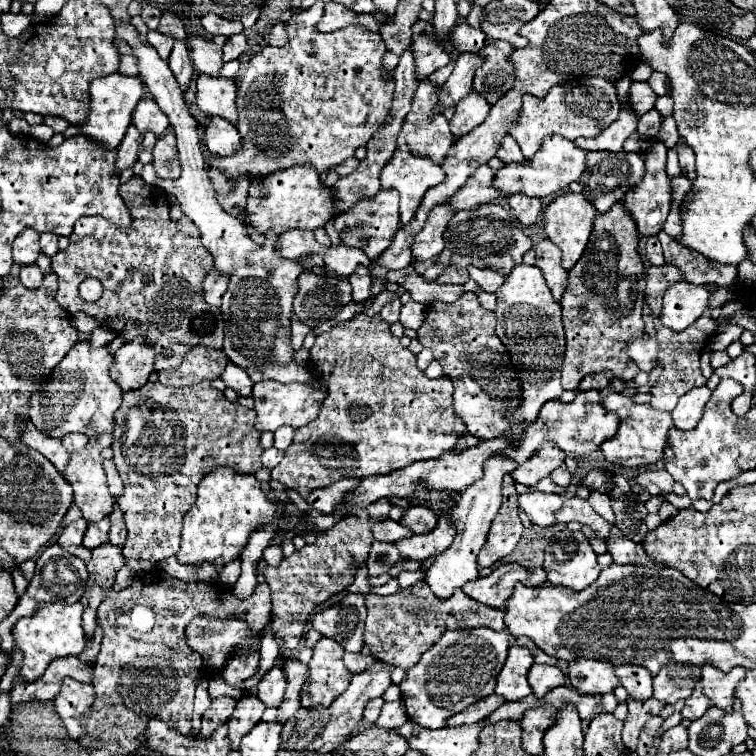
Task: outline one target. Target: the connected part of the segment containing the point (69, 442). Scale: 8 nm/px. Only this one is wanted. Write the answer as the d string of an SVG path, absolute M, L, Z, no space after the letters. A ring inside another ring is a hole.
M71 434L71 436L65 436L65 438L61 440L61 444L67 448L67 452L71 453L71 450L84 448L88 441L89 438L84 434Z

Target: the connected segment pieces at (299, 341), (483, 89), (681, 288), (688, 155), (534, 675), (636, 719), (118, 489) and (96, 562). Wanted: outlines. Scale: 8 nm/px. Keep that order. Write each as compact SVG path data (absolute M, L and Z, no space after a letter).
M295 320L293 324L291 324L291 348L293 350L299 350L301 346L303 346L303 338L309 334L309 326L305 326L303 322L299 322L299 320Z
M503 40L489 42L481 50L481 56L485 58L485 62L481 64L481 68L475 70L473 90L485 96L489 104L495 104L507 90L511 90L515 82L515 72L509 62L511 52L513 52L513 46Z
M687 280L673 284L663 296L661 322L671 330L685 330L707 310L707 286L695 286Z
M687 146L679 148L678 158L682 175L693 180L696 176L695 154L693 150Z
M533 664L527 678L537 698L543 698L549 690L557 686L565 686L565 674L557 666L549 666L549 664Z
M627 698L627 706L629 706L629 714L627 714L625 726L623 726L623 744L629 750L635 750L635 742L639 738L643 724L647 722L647 718L659 714L659 710L665 706L665 702L655 700L655 698L649 698L649 700Z
M105 459L103 461L103 468L105 468L105 474L107 474L107 486L109 486L111 496L115 496L115 498L121 496L123 494L123 482L121 482L121 476L119 476L113 460Z
M105 542L93 550L93 558L87 562L89 570L89 592L87 598L81 598L81 604L85 606L82 615L82 626L87 638L95 634L97 626L97 609L100 603L107 597L107 590L111 590L115 582L115 574L119 568L123 568L123 554L121 546L115 546L111 542Z

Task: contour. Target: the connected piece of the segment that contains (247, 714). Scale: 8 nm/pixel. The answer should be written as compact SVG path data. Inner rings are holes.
M245 694L245 696L237 700L237 706L235 706L231 718L227 720L233 750L239 750L241 738L245 734L249 734L255 724L261 722L261 714L267 708L263 702L259 702L259 698L255 698L255 694Z

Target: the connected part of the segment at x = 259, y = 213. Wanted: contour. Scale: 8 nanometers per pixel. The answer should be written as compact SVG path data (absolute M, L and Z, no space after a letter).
M293 166L283 172L269 174L261 178L257 184L249 186L247 206L243 208L245 224L253 226L259 234L267 234L273 230L275 234L283 234L291 228L299 230L315 230L325 226L331 214L331 190L321 186L319 174L311 170L311 166Z

